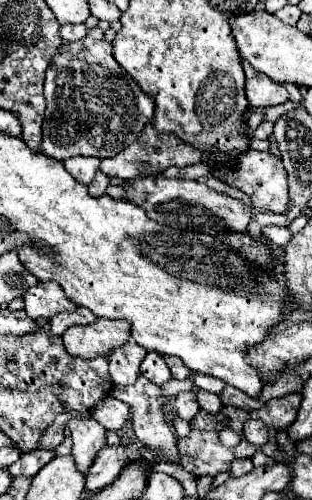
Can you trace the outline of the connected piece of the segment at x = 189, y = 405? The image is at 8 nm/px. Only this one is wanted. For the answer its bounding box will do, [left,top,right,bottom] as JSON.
[176,392,198,422]

